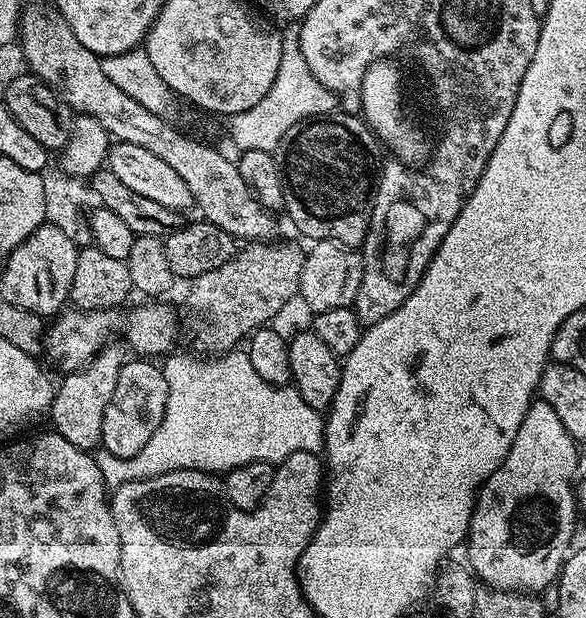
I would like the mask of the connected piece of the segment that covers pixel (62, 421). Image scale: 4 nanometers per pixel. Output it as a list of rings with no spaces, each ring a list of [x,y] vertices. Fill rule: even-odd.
[[[105,345],[85,366],[68,371],[62,377],[65,379],[56,383],[53,392],[53,405],[48,413],[48,417],[53,418],[52,429],[59,436],[63,436],[63,440],[75,444],[75,448],[80,450],[93,452],[101,446],[103,416],[107,412],[107,404],[111,404],[119,372],[127,361],[126,347],[113,345]]]

